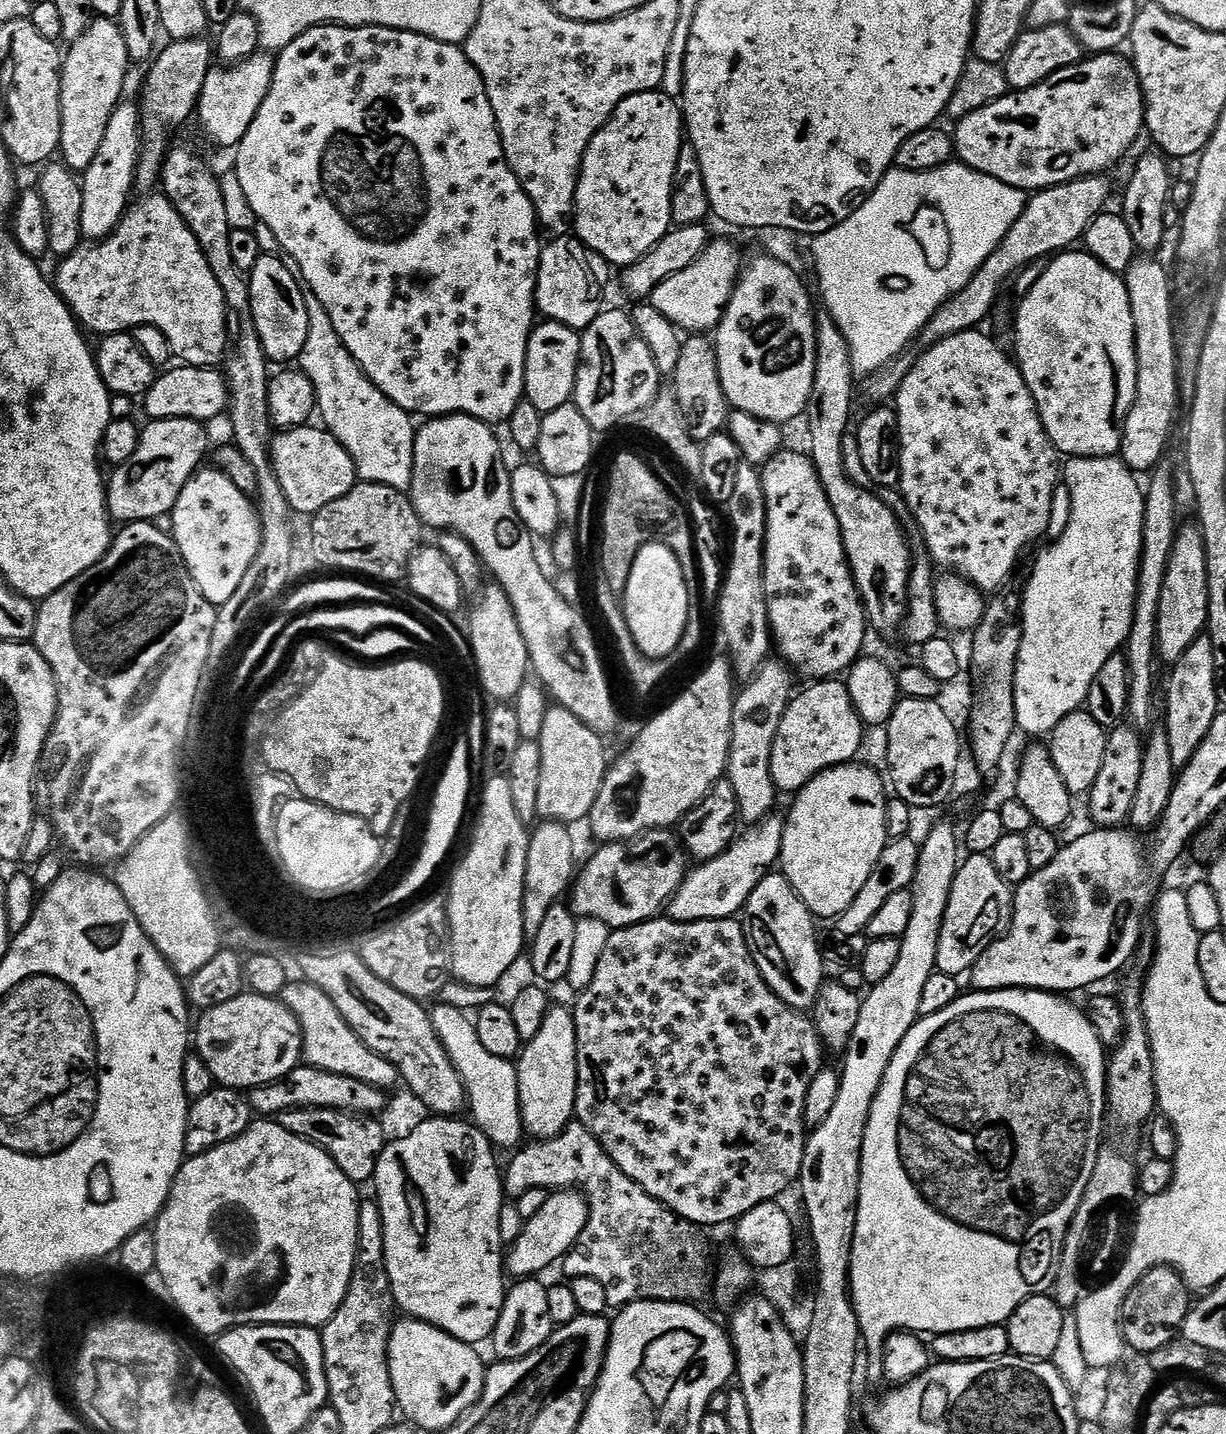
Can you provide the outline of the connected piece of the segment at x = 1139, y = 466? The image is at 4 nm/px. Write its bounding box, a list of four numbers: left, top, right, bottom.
[1122,368,1179,473]

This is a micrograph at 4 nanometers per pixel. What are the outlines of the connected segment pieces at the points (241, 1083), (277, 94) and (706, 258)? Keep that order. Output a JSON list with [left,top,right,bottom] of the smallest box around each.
[[194,994,301,1090],[234,24,542,426],[650,239,742,334]]

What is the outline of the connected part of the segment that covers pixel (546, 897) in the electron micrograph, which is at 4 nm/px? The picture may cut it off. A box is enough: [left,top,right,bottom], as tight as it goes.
[524,820,576,937]

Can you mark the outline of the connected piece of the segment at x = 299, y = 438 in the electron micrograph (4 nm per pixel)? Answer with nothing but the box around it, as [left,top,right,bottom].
[271,426,358,518]

